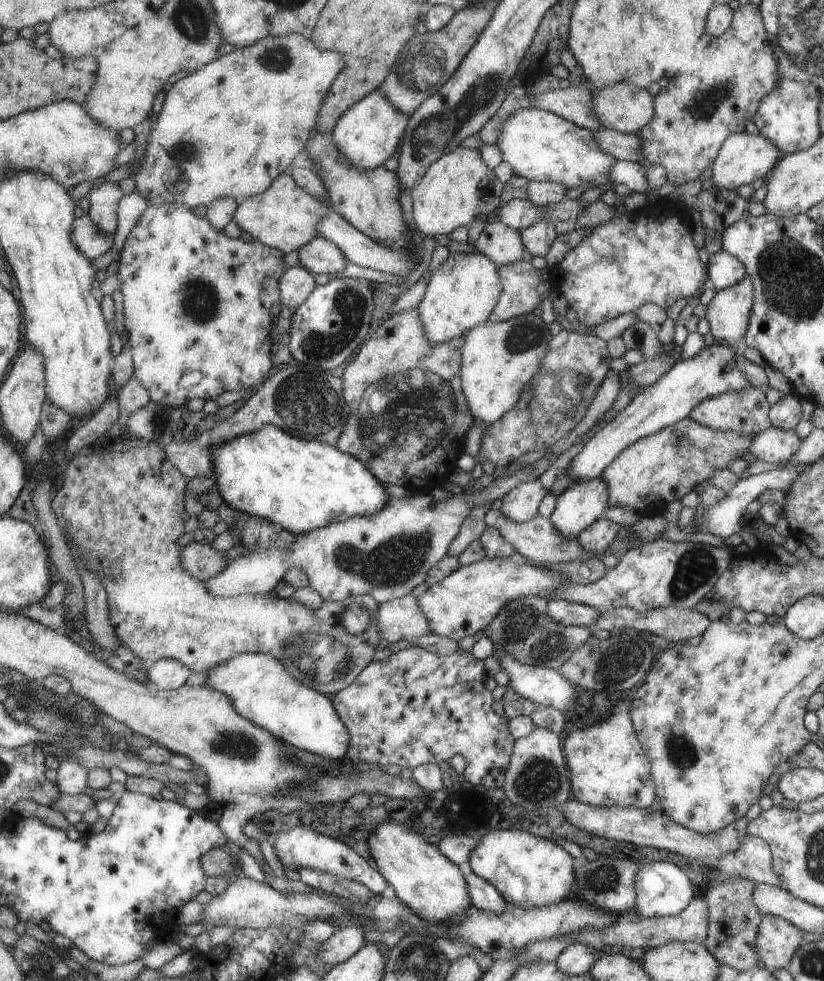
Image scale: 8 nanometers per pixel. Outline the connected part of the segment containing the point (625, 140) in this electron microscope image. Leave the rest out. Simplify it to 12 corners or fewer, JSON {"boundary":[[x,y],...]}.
{"boundary":[[604,127],[591,131],[594,142],[615,160],[638,163],[636,134]]}

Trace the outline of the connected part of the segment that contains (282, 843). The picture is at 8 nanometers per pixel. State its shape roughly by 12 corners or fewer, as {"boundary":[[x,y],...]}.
{"boundary":[[311,827],[269,839],[283,869],[309,869],[389,892],[377,868]]}

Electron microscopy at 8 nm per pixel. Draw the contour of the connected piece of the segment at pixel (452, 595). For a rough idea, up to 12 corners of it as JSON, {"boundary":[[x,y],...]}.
{"boundary":[[540,564],[459,565],[416,604],[430,635],[459,641],[516,597],[565,576]]}

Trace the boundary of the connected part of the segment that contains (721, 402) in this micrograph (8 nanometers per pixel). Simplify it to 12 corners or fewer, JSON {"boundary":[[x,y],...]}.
{"boundary":[[756,387],[699,402],[688,416],[751,437],[770,426]]}

